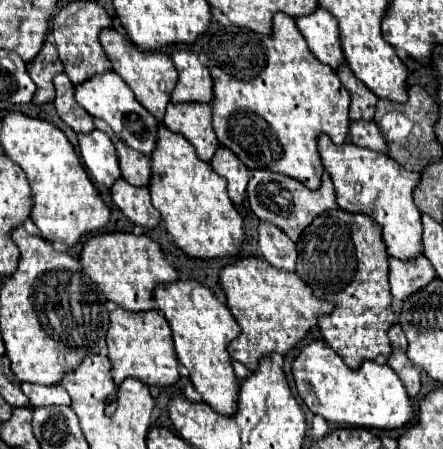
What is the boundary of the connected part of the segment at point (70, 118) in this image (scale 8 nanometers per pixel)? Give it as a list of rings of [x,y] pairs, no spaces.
[[[59,73],[53,83],[57,89],[57,97],[55,97],[57,115],[75,133],[91,133],[95,129],[93,117],[87,111],[83,111],[83,107],[79,107],[79,103],[75,103],[75,87],[73,87],[71,79],[65,73]]]

